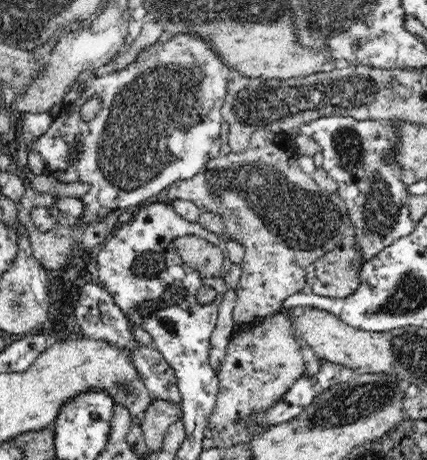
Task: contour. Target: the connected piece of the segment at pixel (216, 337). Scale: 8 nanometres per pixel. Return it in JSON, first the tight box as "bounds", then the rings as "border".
{"bounds":[209,289,235,371],"border":[[[228,289],[224,294],[223,301],[219,306],[218,318],[216,321],[215,329],[211,334],[209,343],[211,349],[209,349],[209,363],[219,371],[223,359],[225,359],[225,353],[227,353],[227,347],[229,340],[232,338],[232,331],[234,327],[234,321],[232,313],[235,305],[235,289]]]}

